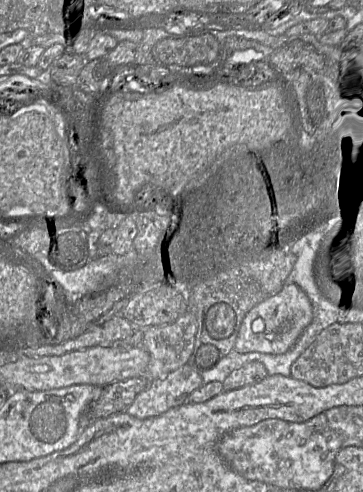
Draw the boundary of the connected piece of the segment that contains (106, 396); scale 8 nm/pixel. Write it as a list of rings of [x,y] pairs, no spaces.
[[[138,376],[102,387],[101,394],[84,407],[82,414],[92,422],[118,412],[125,412],[136,396],[147,388],[149,382],[147,376]]]

